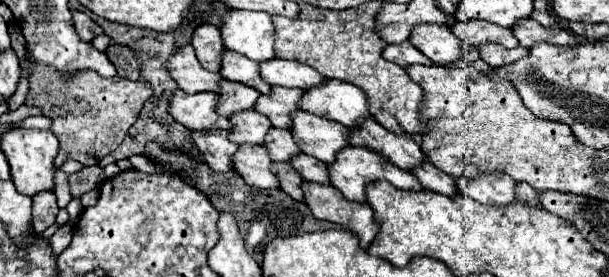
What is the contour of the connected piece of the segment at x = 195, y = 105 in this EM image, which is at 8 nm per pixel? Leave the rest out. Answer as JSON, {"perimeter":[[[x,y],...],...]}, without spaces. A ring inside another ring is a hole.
{"perimeter":[[[176,90],[170,102],[170,114],[190,130],[232,130],[232,122],[216,112],[220,96],[214,92],[186,94]]]}

